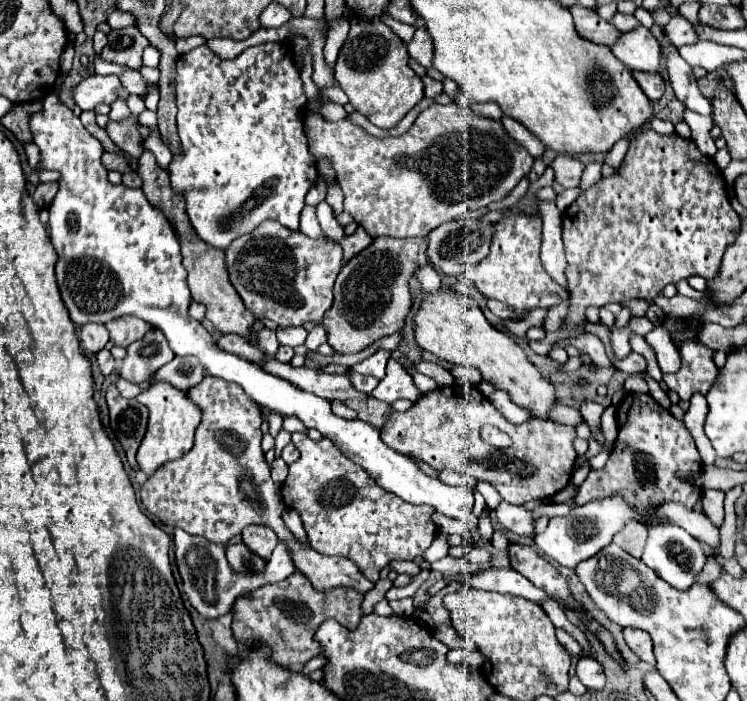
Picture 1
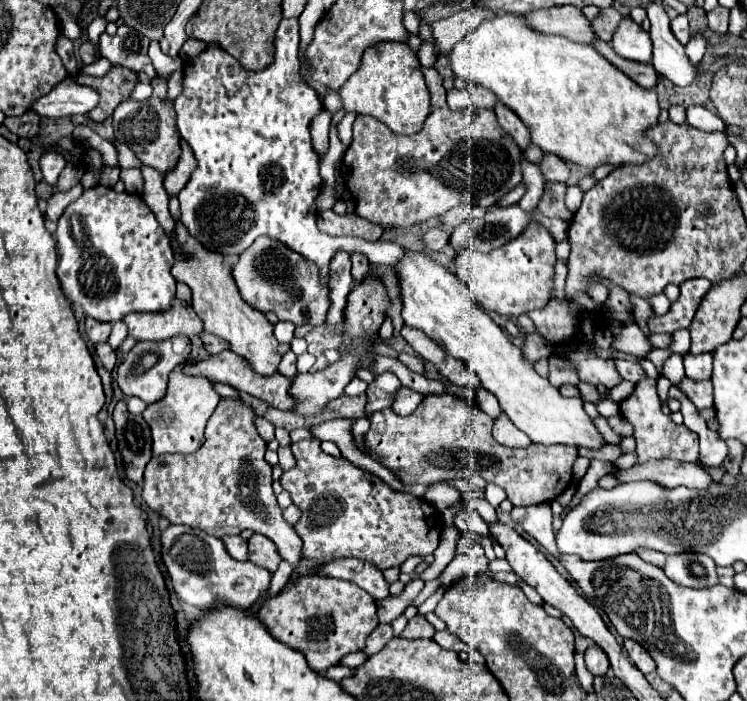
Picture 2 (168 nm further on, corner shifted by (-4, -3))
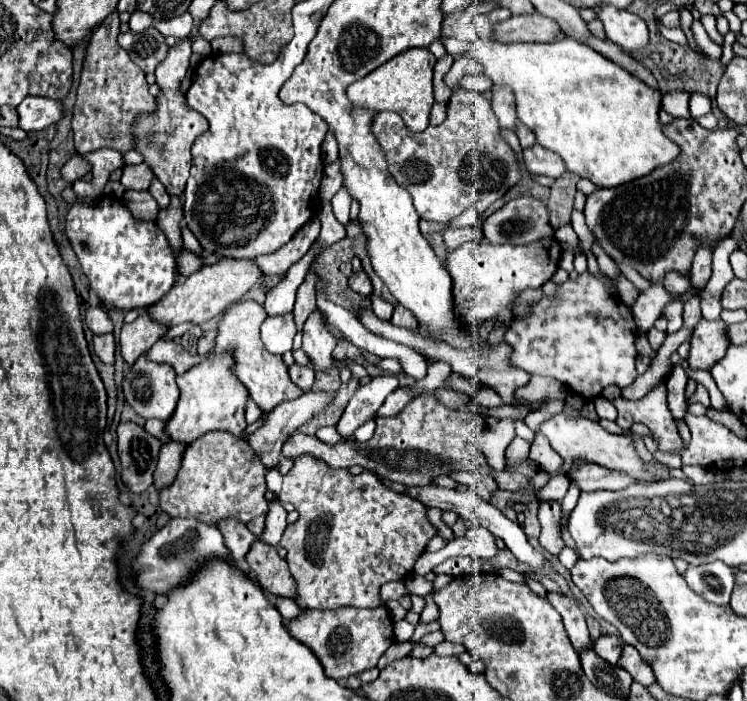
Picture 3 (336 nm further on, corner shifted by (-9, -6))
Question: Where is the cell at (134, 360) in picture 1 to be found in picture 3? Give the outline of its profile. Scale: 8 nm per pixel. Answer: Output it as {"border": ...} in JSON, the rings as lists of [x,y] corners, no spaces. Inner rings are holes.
{"border":[[[147,353],[139,355],[139,359],[129,367],[129,371],[123,377],[123,393],[127,403],[145,419],[157,417],[161,421],[167,421],[169,415],[175,409],[179,389],[175,385],[175,369],[169,363],[155,363],[147,357]]]}

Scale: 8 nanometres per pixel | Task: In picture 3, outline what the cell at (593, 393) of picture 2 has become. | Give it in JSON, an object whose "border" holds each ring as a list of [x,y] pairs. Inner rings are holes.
{"border":[[[665,383],[655,385],[643,399],[639,401],[627,401],[623,397],[615,399],[613,405],[619,411],[617,424],[623,430],[628,430],[635,423],[645,423],[649,431],[653,433],[653,439],[657,443],[657,451],[661,453],[685,453],[685,443],[681,435],[677,433],[677,427],[673,423],[673,415],[667,407],[667,389]]]}

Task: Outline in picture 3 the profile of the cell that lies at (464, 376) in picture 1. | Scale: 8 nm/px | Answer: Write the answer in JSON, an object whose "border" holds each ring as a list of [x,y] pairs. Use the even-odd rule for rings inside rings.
{"border":[[[401,305],[395,307],[395,313],[393,313],[393,317],[391,317],[391,323],[397,325],[397,327],[403,327],[403,329],[409,329],[409,331],[413,331],[413,329],[419,325],[417,319],[413,317],[413,313],[407,311],[407,309],[401,307]]]}

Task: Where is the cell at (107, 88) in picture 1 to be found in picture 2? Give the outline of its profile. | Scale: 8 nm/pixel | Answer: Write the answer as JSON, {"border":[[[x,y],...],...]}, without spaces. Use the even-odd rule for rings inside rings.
{"border":[[[66,78],[64,84],[56,86],[50,94],[42,96],[32,104],[32,112],[38,116],[60,118],[60,116],[74,116],[90,112],[98,104],[98,92],[88,86],[76,84],[72,78]]]}

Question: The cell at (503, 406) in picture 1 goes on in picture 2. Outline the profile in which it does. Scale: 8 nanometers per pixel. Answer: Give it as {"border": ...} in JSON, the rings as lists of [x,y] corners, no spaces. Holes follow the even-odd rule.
{"border":[[[504,414],[496,420],[494,426],[496,426],[496,428],[494,428],[494,438],[496,438],[500,444],[508,446],[508,448],[528,448],[528,444],[532,444],[532,440],[528,440],[528,436],[526,436],[524,432],[520,432],[520,430],[508,420],[508,416],[504,416]]]}

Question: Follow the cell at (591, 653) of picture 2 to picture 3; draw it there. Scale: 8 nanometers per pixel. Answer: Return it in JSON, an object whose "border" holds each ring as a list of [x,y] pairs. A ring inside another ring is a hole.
{"border":[[[601,635],[595,643],[593,643],[593,651],[605,659],[607,663],[611,665],[617,665],[619,657],[621,657],[621,645],[619,645],[619,639],[613,637],[613,635]]]}

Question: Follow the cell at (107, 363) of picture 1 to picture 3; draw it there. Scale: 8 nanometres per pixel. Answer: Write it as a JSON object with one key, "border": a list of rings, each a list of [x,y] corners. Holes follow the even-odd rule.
{"border":[[[95,335],[93,337],[93,349],[95,349],[95,355],[105,365],[115,363],[115,339],[113,339],[113,335]]]}

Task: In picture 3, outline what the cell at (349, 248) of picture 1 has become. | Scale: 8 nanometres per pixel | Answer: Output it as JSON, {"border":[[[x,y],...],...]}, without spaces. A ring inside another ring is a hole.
{"border":[[[353,257],[353,275],[349,277],[349,287],[361,295],[371,295],[371,281],[367,277],[367,273],[363,271],[361,267],[361,259],[359,257]]]}

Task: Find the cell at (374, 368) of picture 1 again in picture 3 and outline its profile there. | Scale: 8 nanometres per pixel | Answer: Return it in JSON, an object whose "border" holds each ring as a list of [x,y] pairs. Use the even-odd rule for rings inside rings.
{"border":[[[373,295],[371,299],[373,299],[373,311],[375,311],[375,315],[377,315],[379,319],[389,321],[391,315],[393,315],[393,305],[387,303],[387,301],[383,301],[381,297],[375,297],[375,295]]]}

